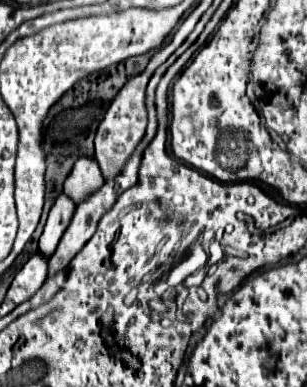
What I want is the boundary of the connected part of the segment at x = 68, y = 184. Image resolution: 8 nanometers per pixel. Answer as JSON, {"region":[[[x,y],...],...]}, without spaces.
{"region":[[[81,157],[73,165],[71,175],[65,179],[63,193],[75,205],[79,205],[83,199],[87,199],[87,195],[91,195],[91,191],[97,191],[101,185],[103,185],[103,177],[101,177],[97,161],[89,157]]]}

